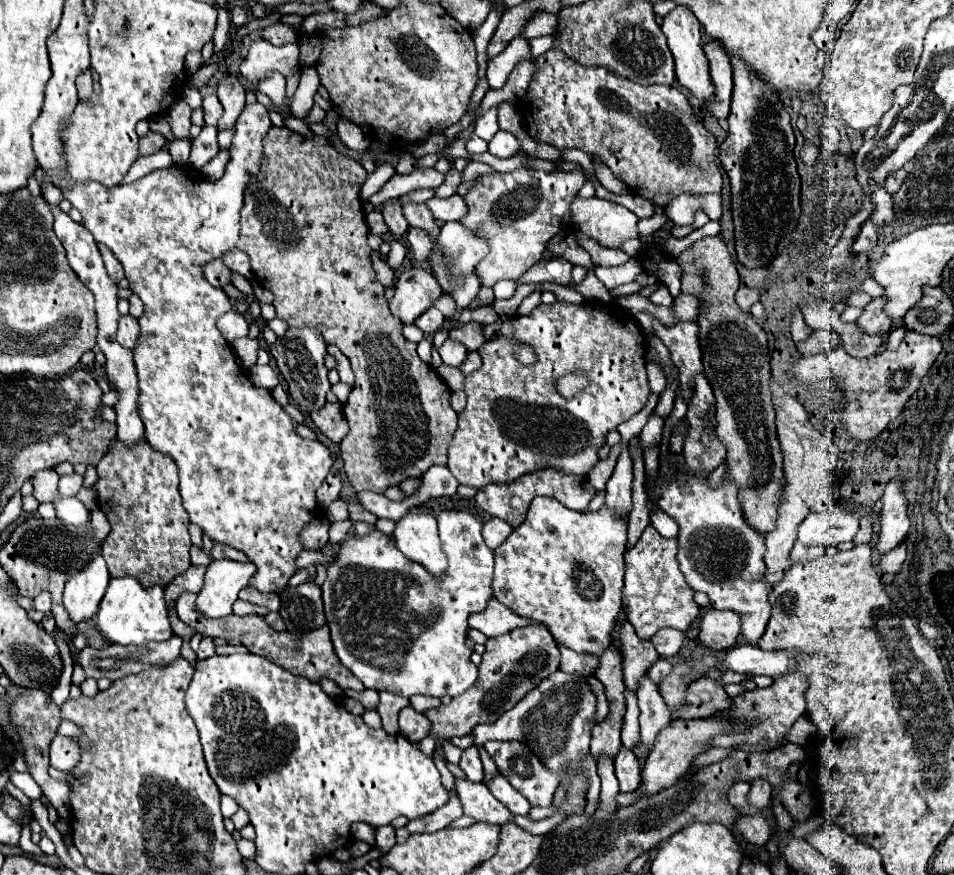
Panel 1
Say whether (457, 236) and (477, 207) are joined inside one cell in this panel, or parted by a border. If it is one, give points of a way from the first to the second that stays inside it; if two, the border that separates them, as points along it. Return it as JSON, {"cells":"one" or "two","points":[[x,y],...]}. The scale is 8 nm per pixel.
{"cells":"two","points":[[459,221],[467,231],[473,232],[476,236],[479,236],[479,239],[484,239],[489,244],[489,252],[476,266],[476,269]]}

